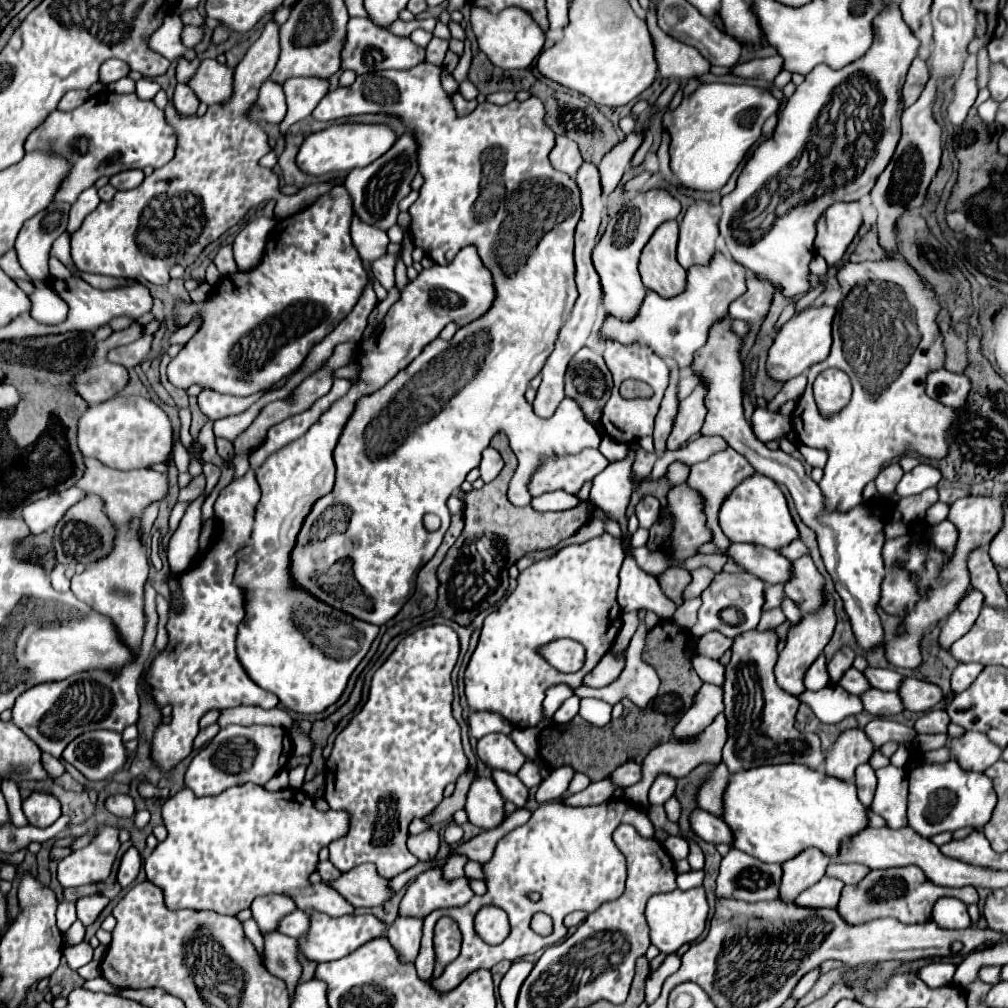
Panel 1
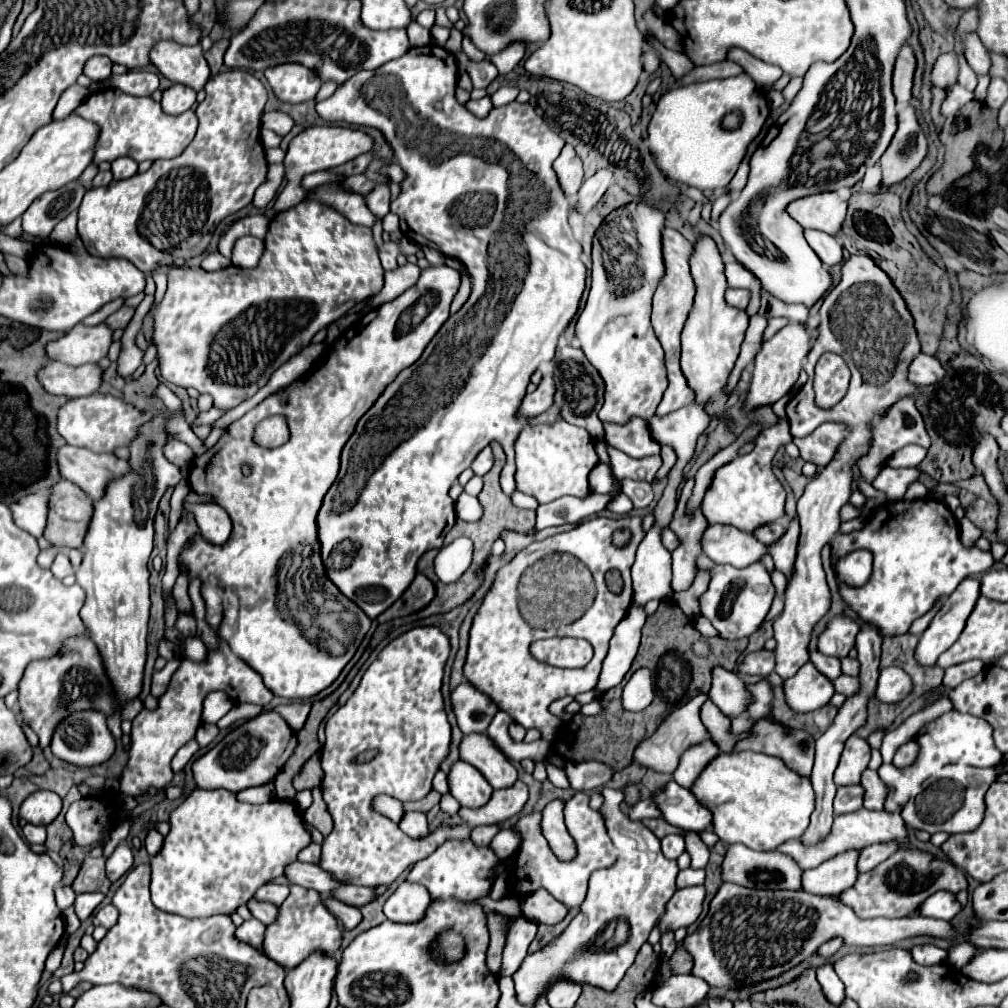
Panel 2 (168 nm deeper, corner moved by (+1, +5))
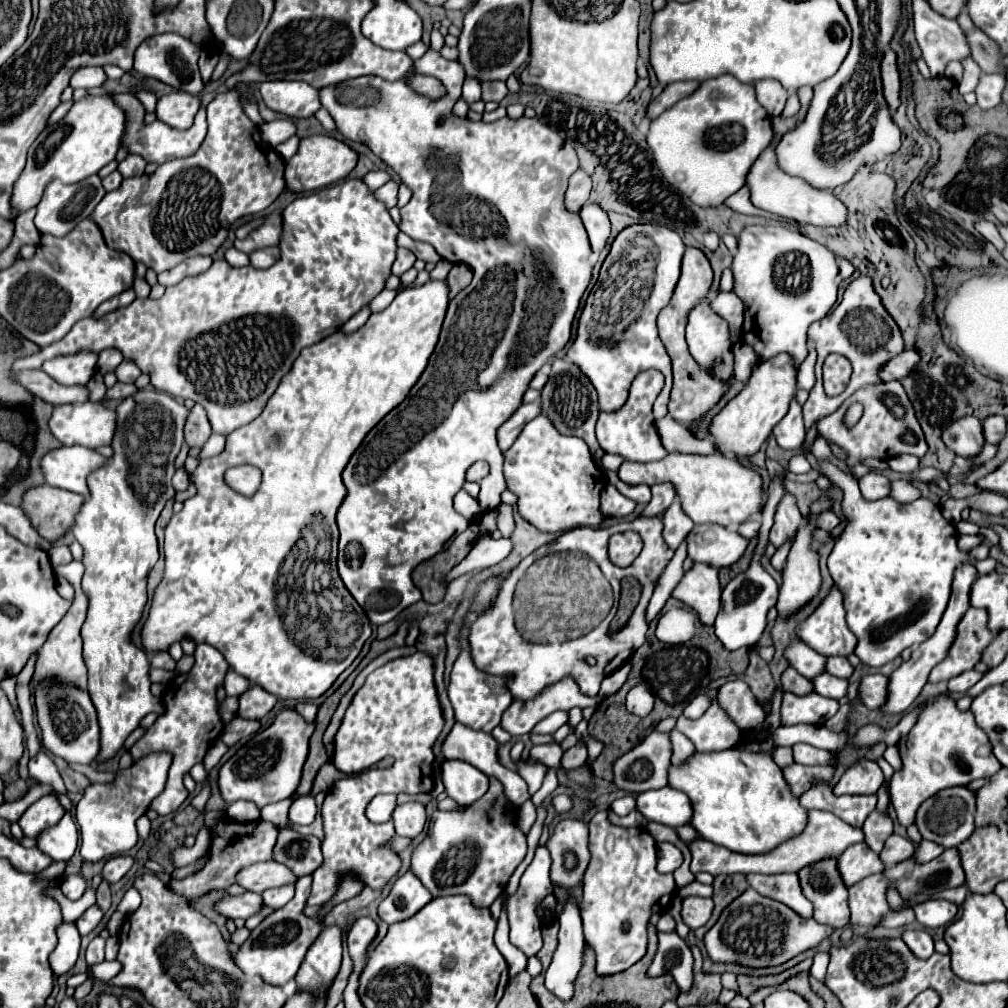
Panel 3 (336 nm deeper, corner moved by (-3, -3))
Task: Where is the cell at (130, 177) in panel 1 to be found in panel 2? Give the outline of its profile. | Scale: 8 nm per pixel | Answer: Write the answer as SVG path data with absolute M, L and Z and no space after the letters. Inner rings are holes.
M121 157L117 161L111 163L111 173L113 173L113 179L115 181L121 181L121 179L129 179L137 173L137 163L129 157Z

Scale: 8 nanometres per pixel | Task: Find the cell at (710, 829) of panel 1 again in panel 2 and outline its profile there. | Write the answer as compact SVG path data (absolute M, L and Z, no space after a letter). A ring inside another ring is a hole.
M675 781L667 783L667 787L655 795L655 801L665 819L679 829L701 833L713 825L711 811L703 807L691 791L685 791Z

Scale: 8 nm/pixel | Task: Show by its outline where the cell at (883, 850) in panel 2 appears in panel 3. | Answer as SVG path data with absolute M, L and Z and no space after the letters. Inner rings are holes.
M893 833L887 839L887 843L885 843L885 847L883 847L879 857L881 857L881 861L885 865L893 865L893 863L901 863L901 861L909 859L913 853L915 853L915 845L909 839L899 837L899 835Z

